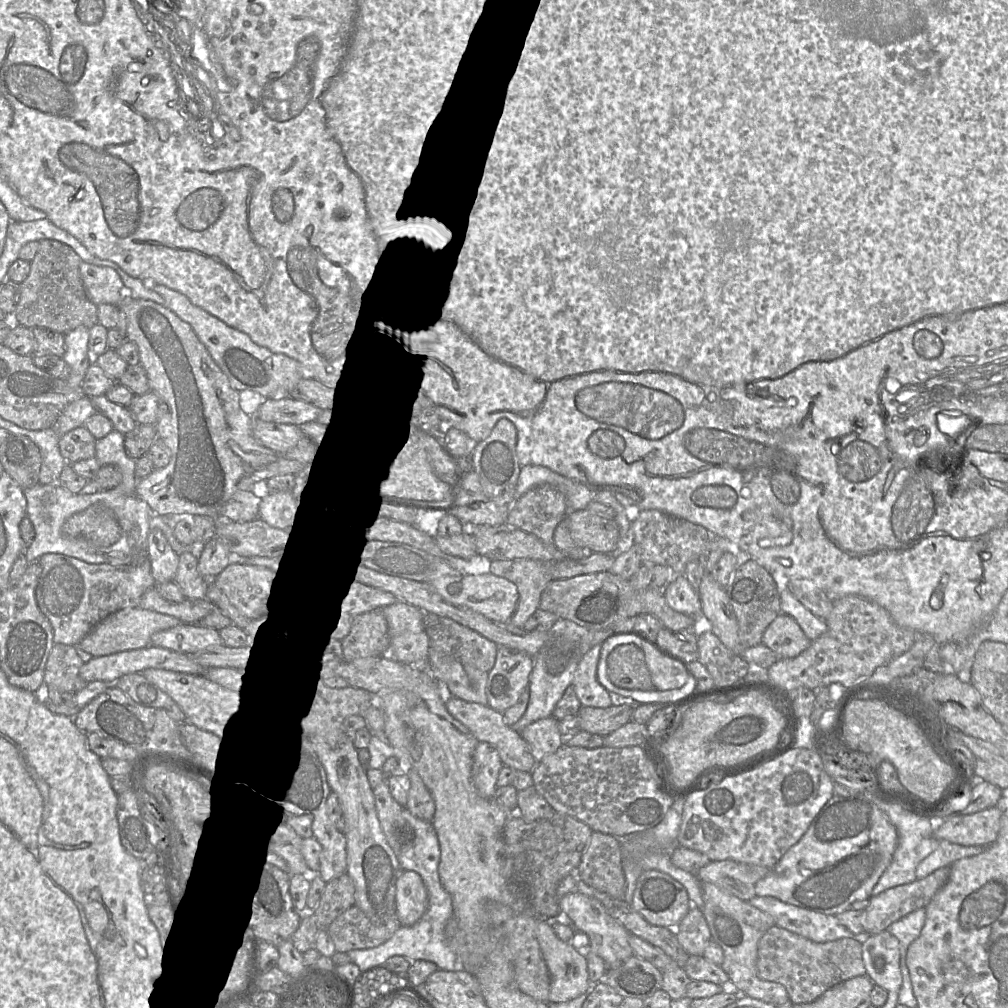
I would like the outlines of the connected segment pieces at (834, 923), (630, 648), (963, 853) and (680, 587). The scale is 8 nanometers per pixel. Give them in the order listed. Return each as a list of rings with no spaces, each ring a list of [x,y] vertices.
[[[755,896],[748,903],[770,914],[776,926],[814,942],[822,943],[841,938],[854,938],[863,945],[871,936],[868,932],[852,933],[838,922],[836,915],[826,915],[794,906],[775,897]]]
[[[635,642],[614,646],[607,657],[607,676],[615,686],[627,690],[657,690],[643,652]]]
[[[942,840],[940,841],[939,847],[918,865],[916,877],[917,879],[922,879],[941,867],[951,866],[957,860],[978,855],[984,852],[987,847],[962,846],[947,840]]]
[[[676,575],[663,589],[667,604],[675,611],[688,615],[701,615],[699,594],[684,575]]]

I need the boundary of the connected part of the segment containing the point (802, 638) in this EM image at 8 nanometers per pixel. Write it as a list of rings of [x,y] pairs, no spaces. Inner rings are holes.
[[[780,613],[765,630],[762,643],[779,658],[794,658],[812,643],[799,624],[791,616]]]

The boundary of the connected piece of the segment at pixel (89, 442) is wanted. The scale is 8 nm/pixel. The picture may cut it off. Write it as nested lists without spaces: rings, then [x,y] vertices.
[[[84,426],[74,428],[59,438],[59,450],[70,464],[96,455],[96,438]]]

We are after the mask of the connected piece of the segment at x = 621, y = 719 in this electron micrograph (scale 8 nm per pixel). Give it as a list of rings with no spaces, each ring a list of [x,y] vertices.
[[[626,704],[606,708],[581,706],[577,714],[581,731],[605,737],[631,720],[633,708]]]

